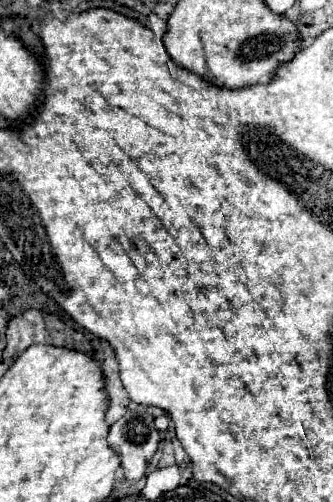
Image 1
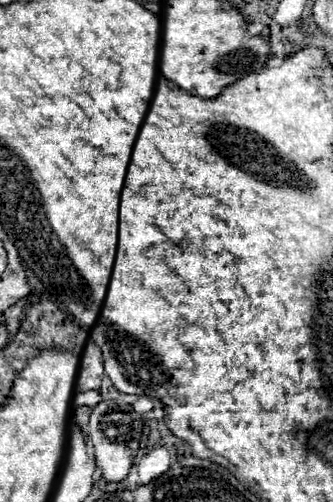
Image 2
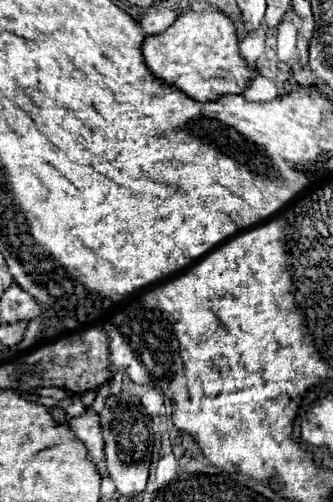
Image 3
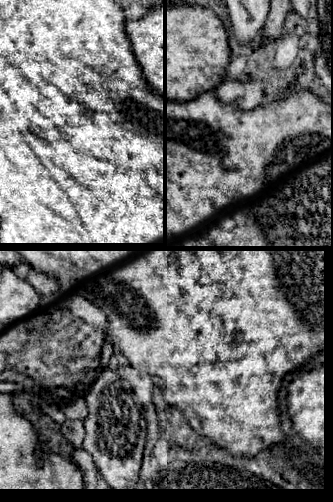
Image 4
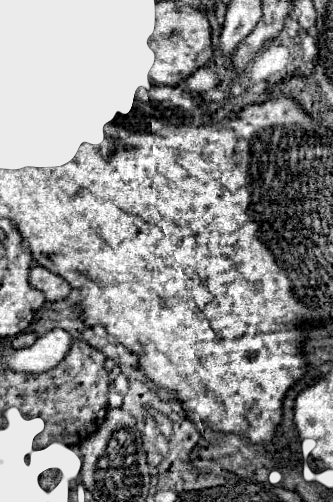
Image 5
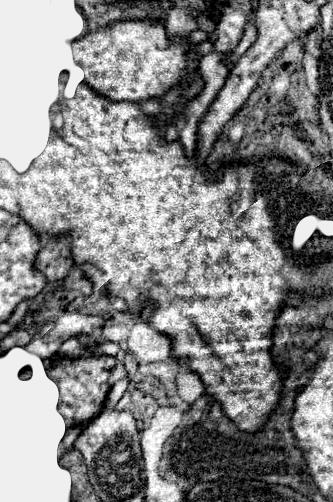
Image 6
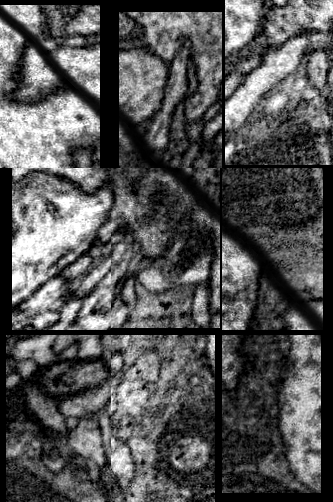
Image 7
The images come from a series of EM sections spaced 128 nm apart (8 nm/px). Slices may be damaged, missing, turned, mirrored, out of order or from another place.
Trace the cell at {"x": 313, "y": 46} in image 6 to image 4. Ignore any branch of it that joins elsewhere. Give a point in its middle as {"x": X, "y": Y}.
{"x": 305, "y": 2}

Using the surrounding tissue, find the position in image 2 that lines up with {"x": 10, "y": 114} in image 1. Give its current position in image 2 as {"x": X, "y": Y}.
{"x": 23, "y": 107}

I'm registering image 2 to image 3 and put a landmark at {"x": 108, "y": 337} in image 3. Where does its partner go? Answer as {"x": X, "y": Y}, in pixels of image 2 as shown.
{"x": 97, "y": 353}

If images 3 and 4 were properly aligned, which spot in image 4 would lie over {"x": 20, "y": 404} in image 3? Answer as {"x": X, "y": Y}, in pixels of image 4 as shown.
{"x": 23, "y": 392}

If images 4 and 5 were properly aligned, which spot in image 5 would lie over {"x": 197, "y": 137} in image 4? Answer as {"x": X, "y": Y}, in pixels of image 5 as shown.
{"x": 190, "y": 120}

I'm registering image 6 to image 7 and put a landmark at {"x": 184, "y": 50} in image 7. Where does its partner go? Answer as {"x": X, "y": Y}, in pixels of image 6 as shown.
{"x": 180, "y": 37}

